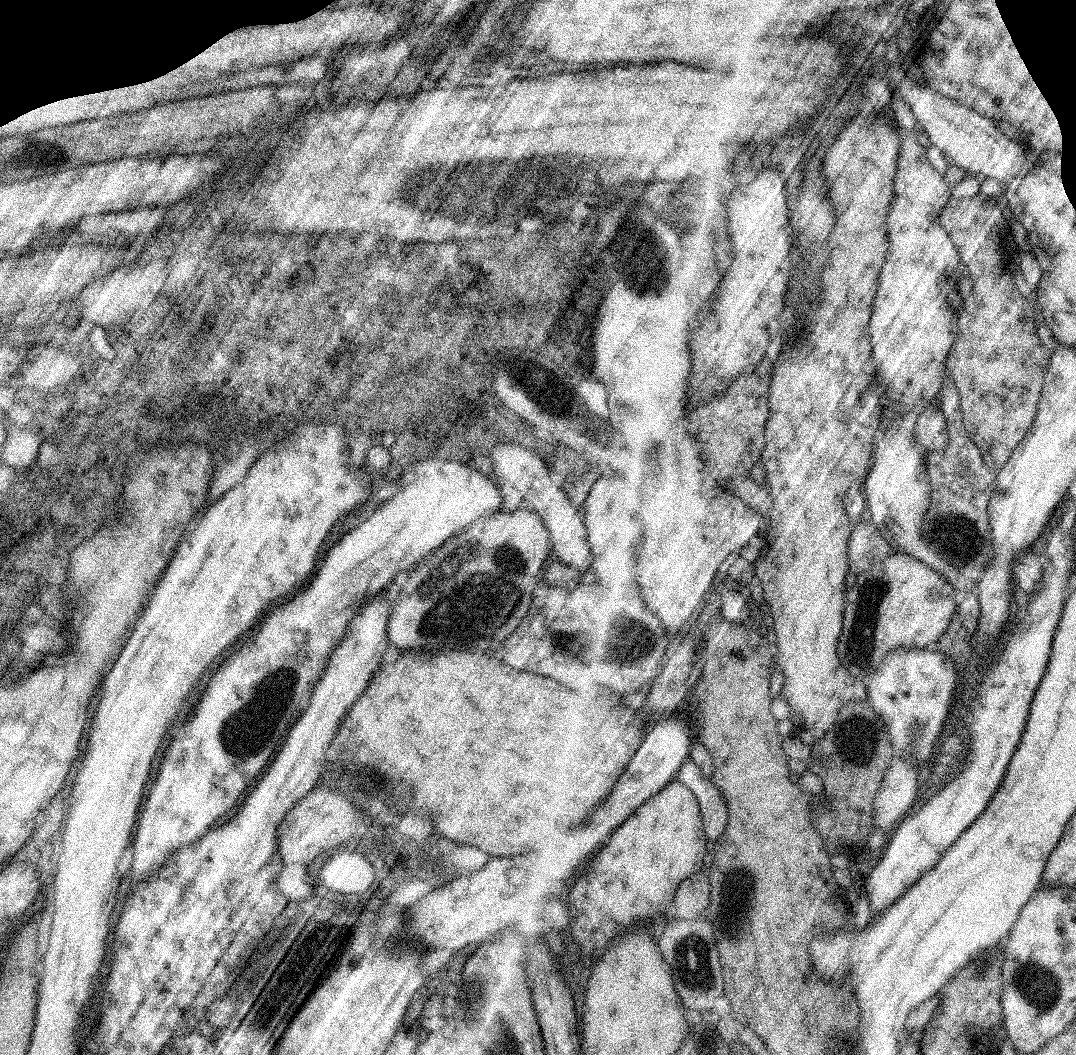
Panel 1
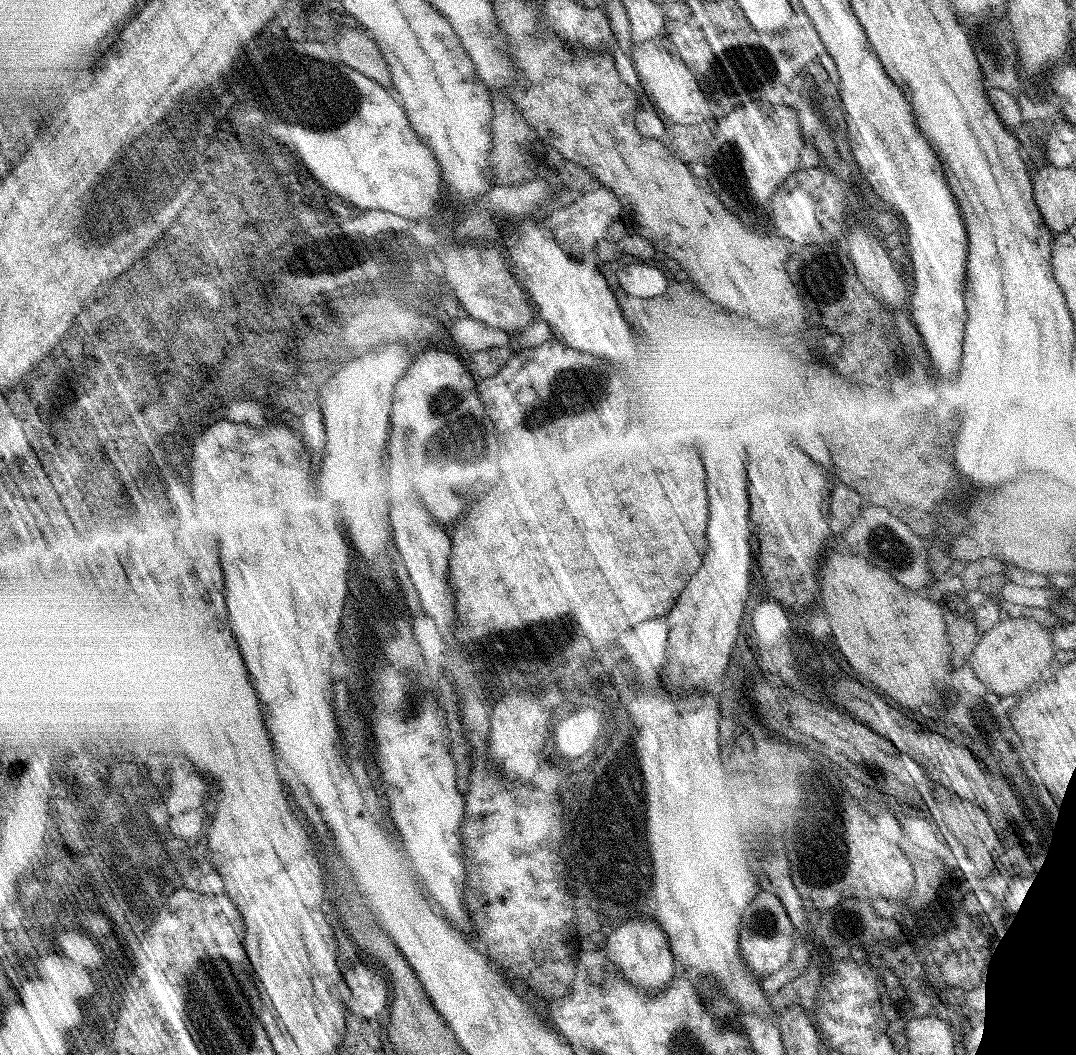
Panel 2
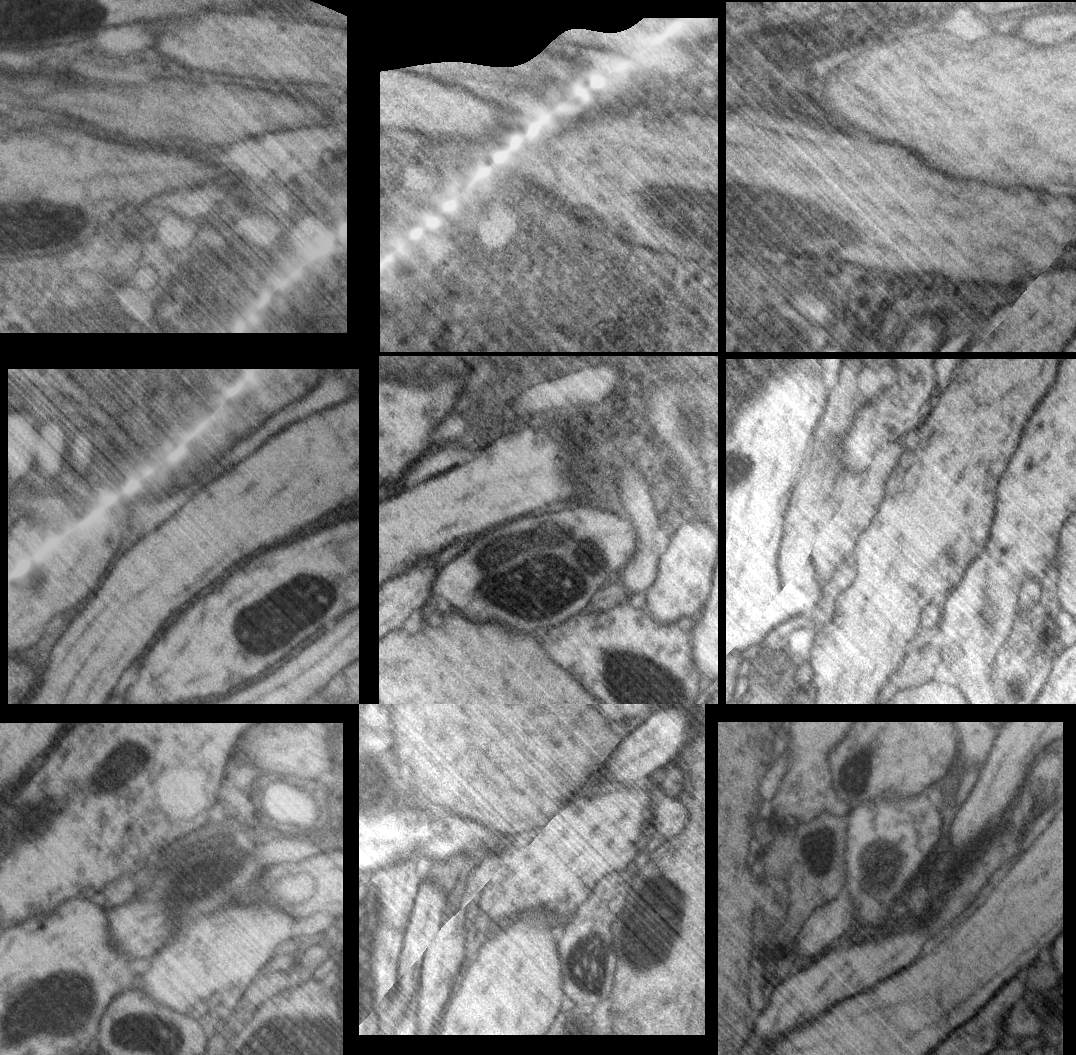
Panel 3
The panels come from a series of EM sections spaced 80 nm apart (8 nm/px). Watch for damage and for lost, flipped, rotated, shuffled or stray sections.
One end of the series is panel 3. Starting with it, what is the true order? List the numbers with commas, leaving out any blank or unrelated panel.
3, 1, 2

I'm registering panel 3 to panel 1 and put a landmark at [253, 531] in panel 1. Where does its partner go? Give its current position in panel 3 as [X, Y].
[343, 448]

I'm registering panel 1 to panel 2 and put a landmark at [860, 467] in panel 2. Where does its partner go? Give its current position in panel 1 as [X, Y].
[731, 879]

